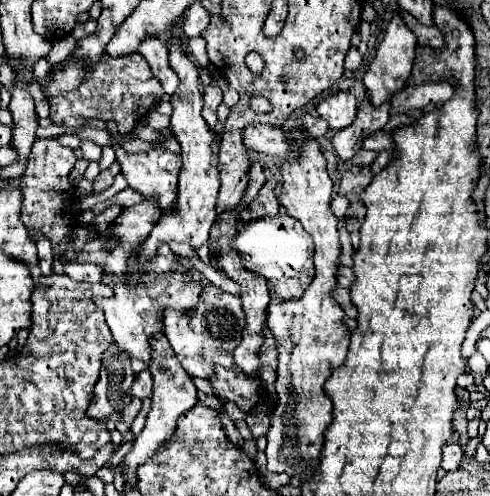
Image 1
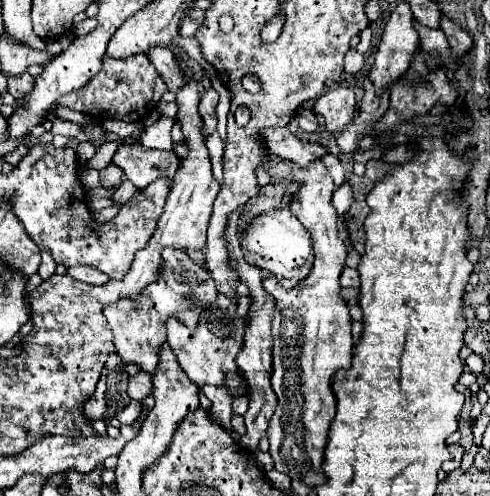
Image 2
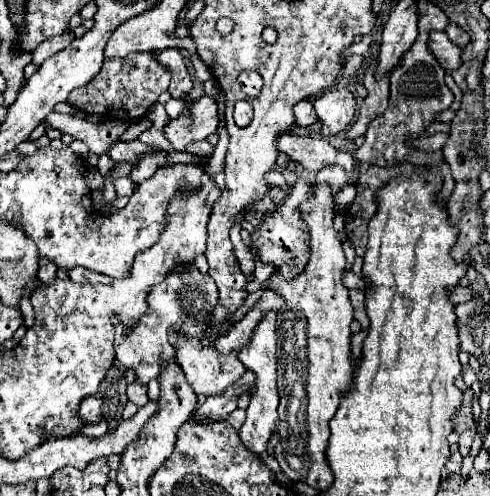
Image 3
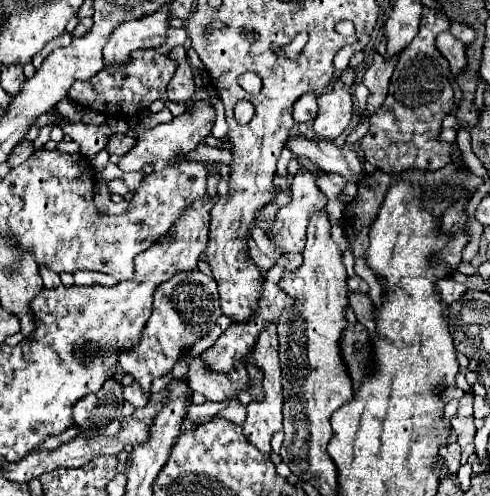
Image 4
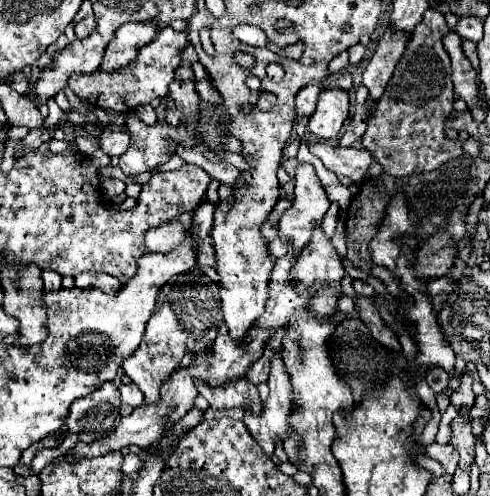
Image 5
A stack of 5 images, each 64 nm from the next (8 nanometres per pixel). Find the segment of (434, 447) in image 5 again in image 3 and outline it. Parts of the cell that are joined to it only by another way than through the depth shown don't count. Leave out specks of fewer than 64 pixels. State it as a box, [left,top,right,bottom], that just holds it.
[446,443,463,472]

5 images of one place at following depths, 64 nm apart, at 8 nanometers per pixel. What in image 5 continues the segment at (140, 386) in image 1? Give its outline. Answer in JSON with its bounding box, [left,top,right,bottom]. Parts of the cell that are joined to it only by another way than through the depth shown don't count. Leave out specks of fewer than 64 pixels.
[118,384,144,406]

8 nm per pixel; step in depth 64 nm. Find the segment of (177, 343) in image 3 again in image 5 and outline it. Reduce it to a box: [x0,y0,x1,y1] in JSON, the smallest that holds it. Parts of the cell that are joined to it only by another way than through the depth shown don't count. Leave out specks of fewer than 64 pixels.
[196,378,264,416]

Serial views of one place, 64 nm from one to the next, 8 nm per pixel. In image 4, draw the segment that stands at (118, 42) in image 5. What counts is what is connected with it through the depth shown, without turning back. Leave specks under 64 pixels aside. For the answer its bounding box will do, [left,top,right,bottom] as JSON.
[104,6,168,64]

